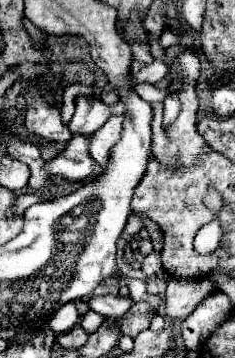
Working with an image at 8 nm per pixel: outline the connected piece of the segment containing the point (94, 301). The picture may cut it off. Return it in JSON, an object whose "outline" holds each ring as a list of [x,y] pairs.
{"outline":[[[99,295],[85,301],[85,309],[97,311],[103,317],[123,317],[127,309],[131,307],[131,299],[127,297],[115,297],[115,295]]]}

